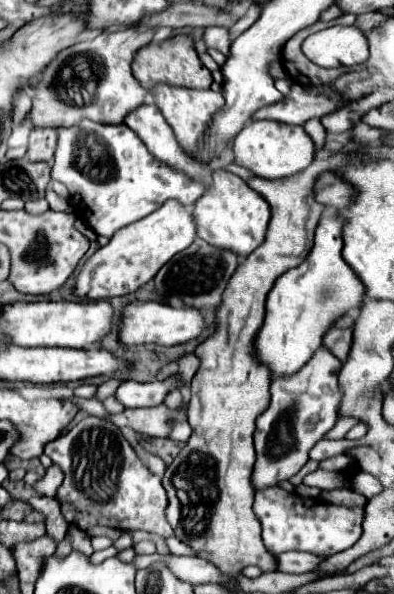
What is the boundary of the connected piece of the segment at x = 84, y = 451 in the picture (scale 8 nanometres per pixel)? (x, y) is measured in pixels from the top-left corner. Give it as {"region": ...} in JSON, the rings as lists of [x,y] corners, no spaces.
{"region":[[[87,416],[73,424],[65,434],[45,446],[45,454],[65,476],[55,498],[61,502],[61,514],[67,524],[75,524],[81,530],[107,526],[155,532],[165,538],[173,536],[165,518],[167,492],[161,478],[141,464],[121,430],[105,418]]]}

